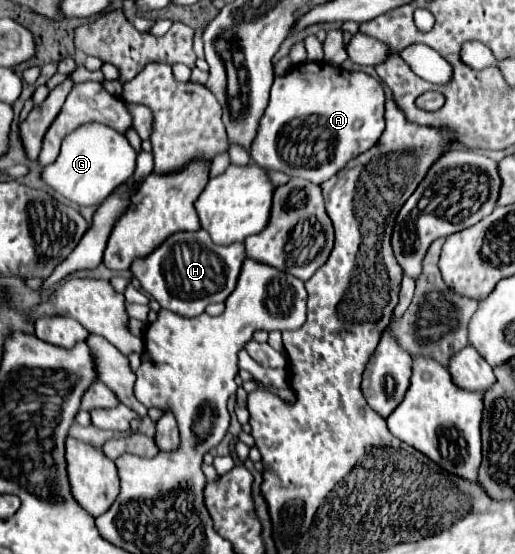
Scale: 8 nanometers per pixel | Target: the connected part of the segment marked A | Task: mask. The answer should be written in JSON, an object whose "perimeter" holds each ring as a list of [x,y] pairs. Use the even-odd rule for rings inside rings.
{"perimeter":[[[299,63],[287,75],[275,77],[269,105],[251,145],[251,159],[289,177],[323,183],[345,163],[371,149],[383,129],[385,95],[377,79],[363,71],[339,69],[331,63]]]}

